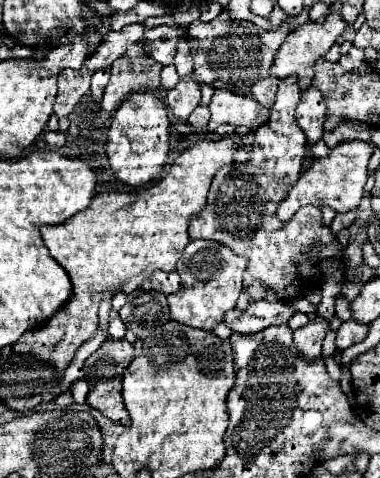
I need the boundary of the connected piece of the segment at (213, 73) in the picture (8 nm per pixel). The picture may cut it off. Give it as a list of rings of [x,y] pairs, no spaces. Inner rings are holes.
[[[194,20],[186,28],[186,40],[192,50],[194,58],[194,72],[198,74],[200,82],[206,82],[214,88],[226,88],[230,92],[250,96],[256,102],[260,102],[264,108],[270,108],[274,104],[278,78],[270,76],[270,66],[274,60],[274,54],[278,50],[278,42],[274,42],[272,32],[256,30],[256,32],[230,32],[226,26],[226,20],[212,20],[212,22],[200,22]]]

